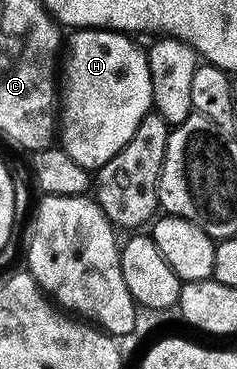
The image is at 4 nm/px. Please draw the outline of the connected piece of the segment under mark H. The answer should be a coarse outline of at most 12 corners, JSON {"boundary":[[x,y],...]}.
{"boundary":[[79,28],[61,62],[61,149],[94,172],[152,113],[144,47]]}

